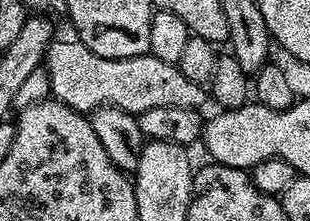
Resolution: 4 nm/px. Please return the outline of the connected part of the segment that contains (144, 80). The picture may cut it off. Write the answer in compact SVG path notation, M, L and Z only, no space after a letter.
M72 40L72 42L52 41L47 49L45 67L51 85L50 97L56 102L65 104L69 108L80 112L98 110L101 106L115 106L130 114L138 116L149 108L185 108L186 110L199 110L203 101L208 101L209 94L204 83L189 80L185 72L181 72L174 62L166 62L148 52L132 58L106 58L97 56L84 42Z

